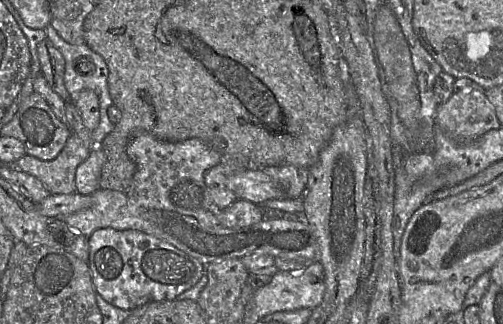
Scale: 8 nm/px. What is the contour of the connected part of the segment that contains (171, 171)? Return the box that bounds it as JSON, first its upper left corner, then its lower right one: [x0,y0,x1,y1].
[126,132,224,227]

